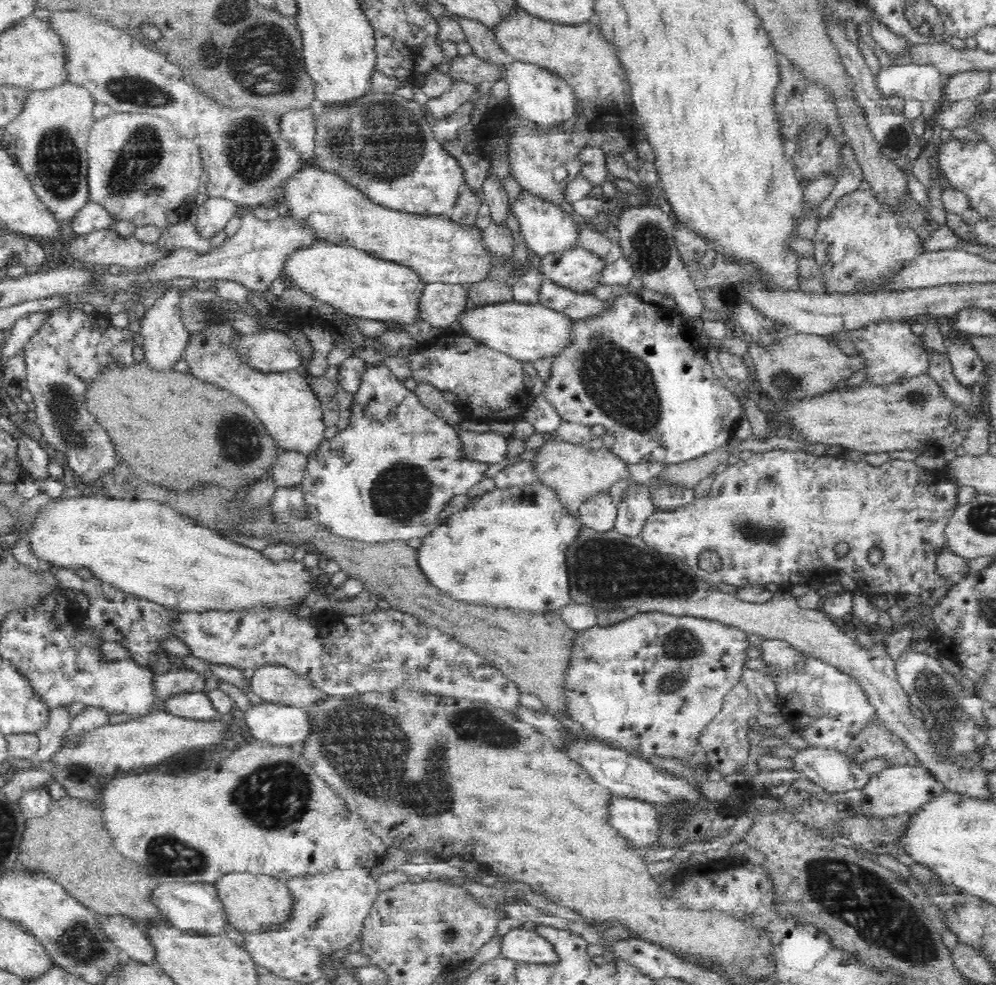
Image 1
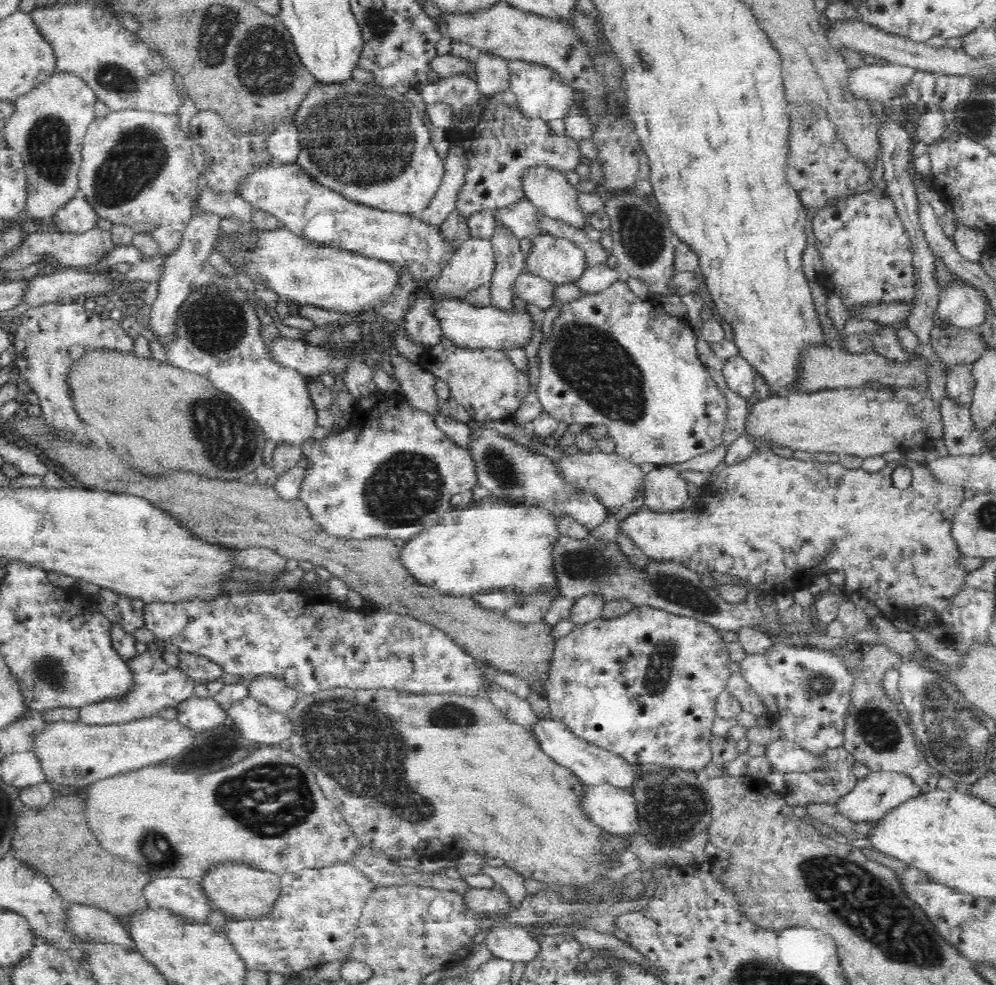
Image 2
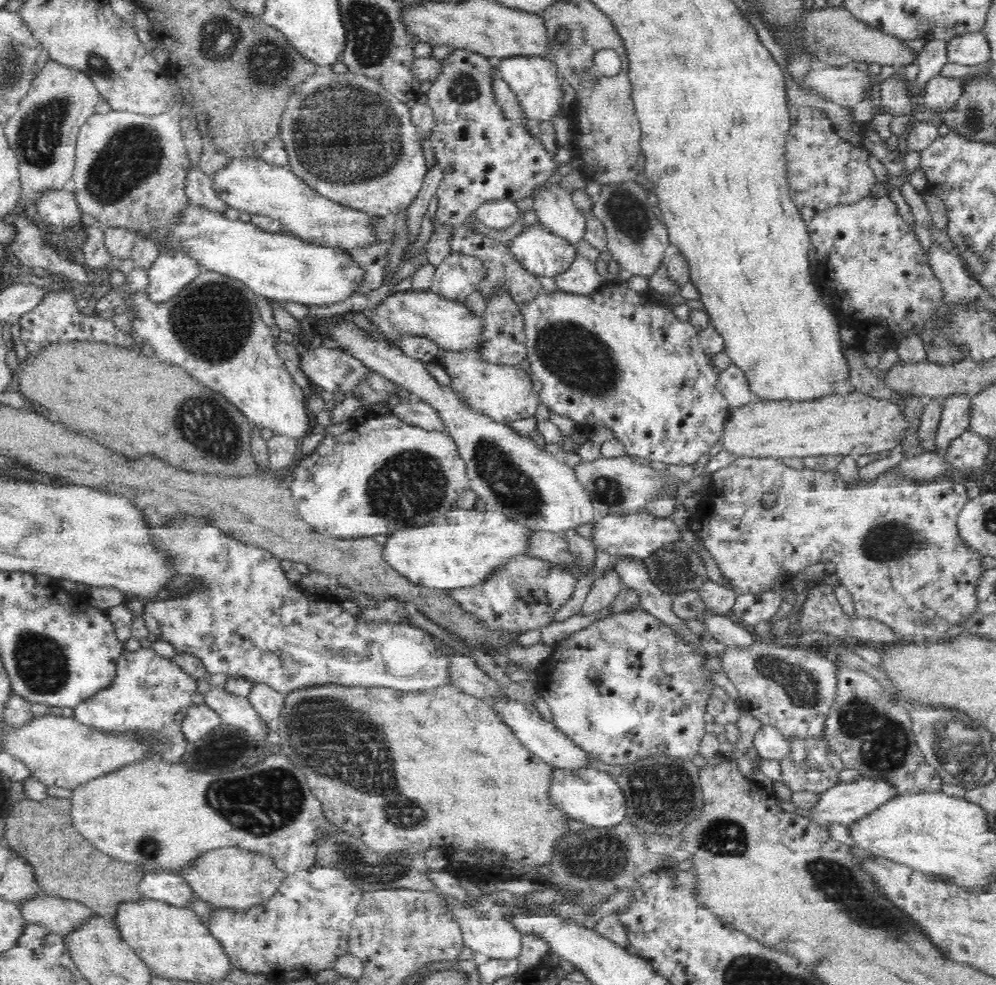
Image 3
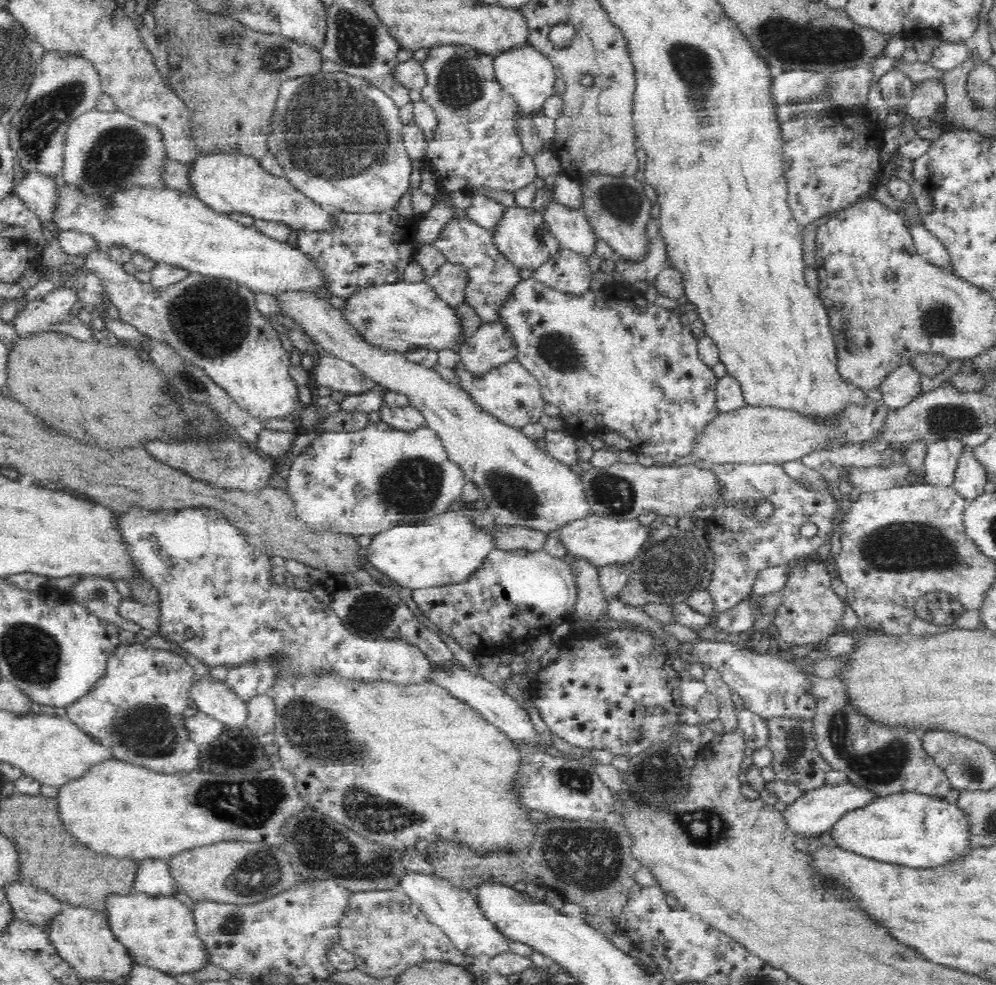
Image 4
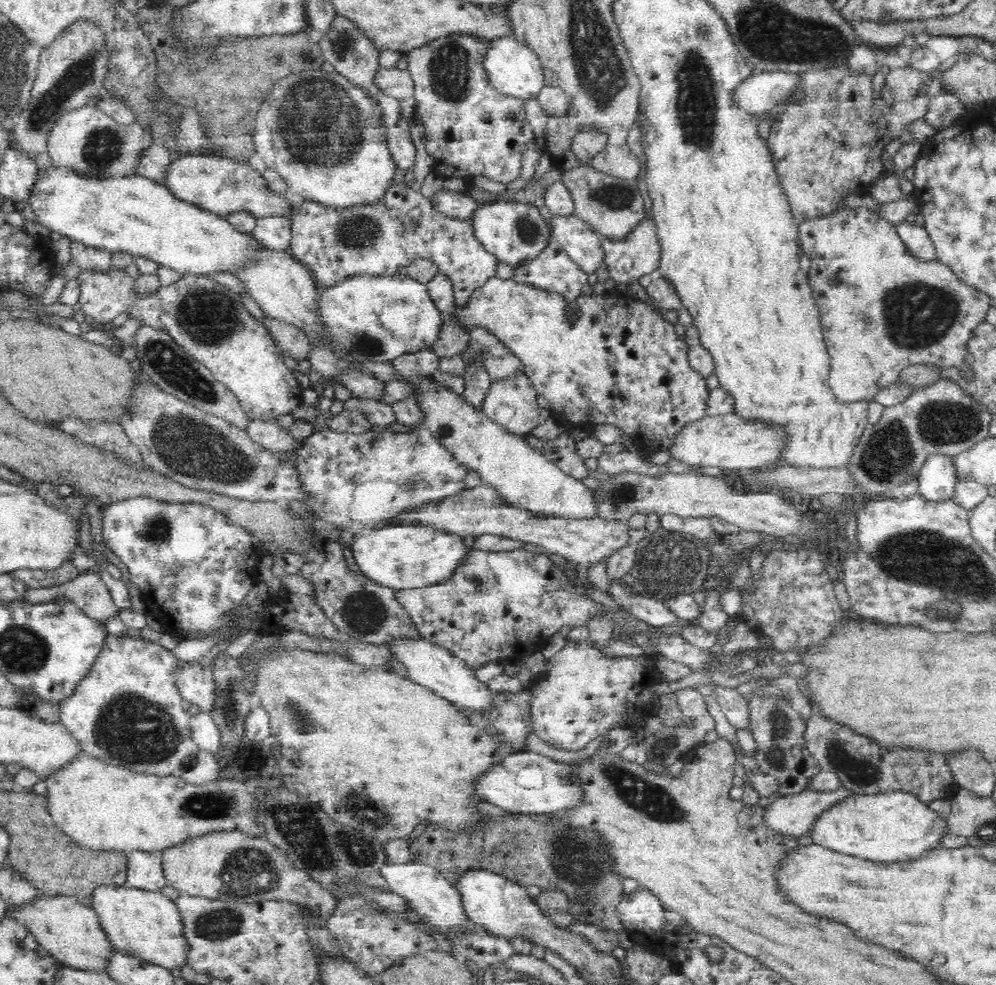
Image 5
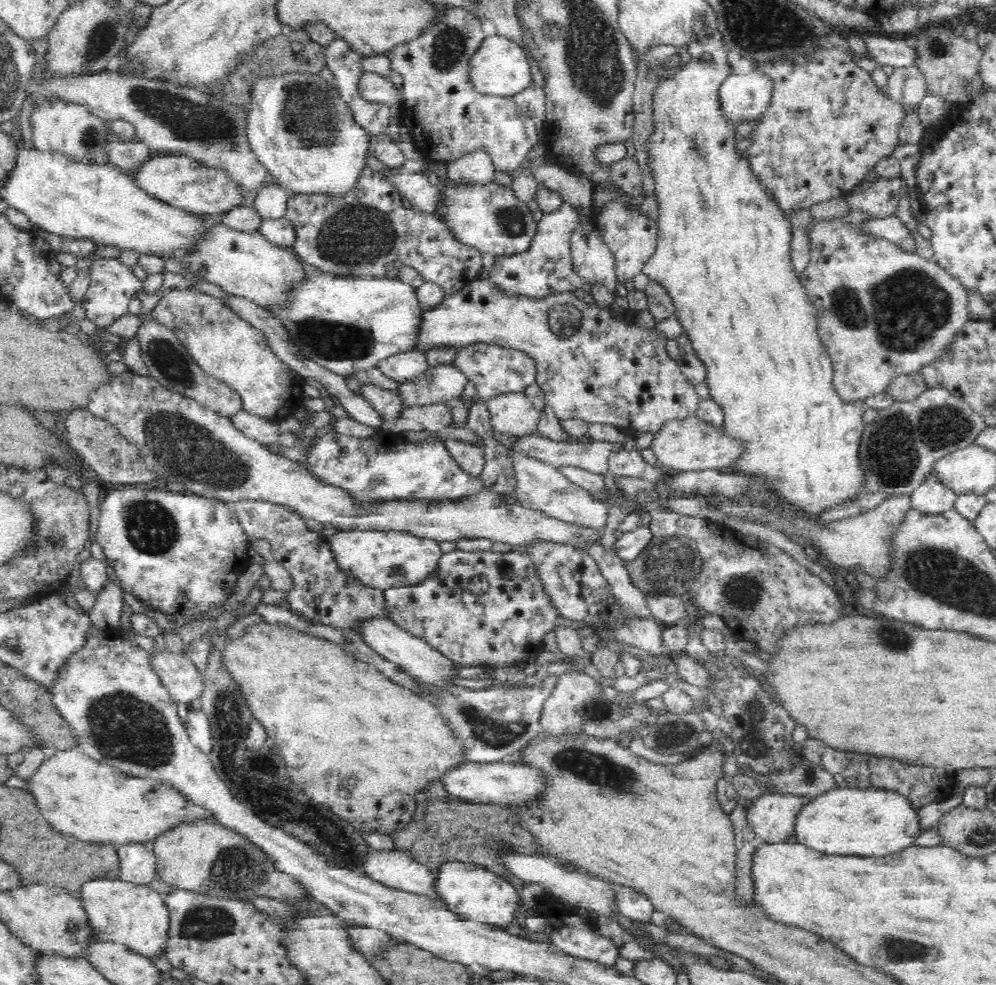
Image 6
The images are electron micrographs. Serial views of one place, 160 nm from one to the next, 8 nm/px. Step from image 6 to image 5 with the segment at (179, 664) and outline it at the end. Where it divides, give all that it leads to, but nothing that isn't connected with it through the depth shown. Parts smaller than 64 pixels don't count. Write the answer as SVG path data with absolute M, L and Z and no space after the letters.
M196 662L184 665L176 678L180 695L191 704L196 704L200 712L212 713L218 704L216 679L210 666Z

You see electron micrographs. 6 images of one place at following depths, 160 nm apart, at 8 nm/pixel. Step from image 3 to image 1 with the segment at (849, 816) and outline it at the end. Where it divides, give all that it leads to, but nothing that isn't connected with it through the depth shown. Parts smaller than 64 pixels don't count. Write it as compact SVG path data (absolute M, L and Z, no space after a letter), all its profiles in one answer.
M894 764L886 770L870 776L870 782L862 788L862 811L869 816L892 816L914 813L946 792L947 788L934 776L934 774L921 765L902 766Z

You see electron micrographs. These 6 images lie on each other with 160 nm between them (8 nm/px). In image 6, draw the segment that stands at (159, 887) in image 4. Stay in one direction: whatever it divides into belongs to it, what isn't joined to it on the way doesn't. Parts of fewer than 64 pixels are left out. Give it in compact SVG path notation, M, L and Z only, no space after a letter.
M131 843L116 847L120 858L120 881L148 886L157 879L157 859L151 844Z

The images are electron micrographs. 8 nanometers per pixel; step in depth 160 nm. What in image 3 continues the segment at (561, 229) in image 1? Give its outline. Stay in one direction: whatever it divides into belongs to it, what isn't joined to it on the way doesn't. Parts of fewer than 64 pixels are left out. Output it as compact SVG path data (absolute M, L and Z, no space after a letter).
M510 200L486 202L476 210L476 217L486 226L495 230L504 230L520 220L520 209Z

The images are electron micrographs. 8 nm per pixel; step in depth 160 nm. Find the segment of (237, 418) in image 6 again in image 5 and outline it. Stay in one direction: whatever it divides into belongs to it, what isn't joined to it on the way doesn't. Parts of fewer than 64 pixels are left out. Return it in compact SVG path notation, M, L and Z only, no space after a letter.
M252 419L247 432L253 442L276 455L296 449L301 443L297 442L286 429L272 421Z

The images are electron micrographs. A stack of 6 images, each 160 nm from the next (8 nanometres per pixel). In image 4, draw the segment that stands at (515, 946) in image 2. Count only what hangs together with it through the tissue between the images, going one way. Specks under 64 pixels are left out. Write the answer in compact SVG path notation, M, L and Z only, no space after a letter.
M411 871L407 872L406 877L403 876L400 890L420 905L420 909L428 915L428 919L440 926L464 955L494 958L504 952L510 952L511 939L484 915L473 892L454 887L448 880L439 878L438 875L428 877Z

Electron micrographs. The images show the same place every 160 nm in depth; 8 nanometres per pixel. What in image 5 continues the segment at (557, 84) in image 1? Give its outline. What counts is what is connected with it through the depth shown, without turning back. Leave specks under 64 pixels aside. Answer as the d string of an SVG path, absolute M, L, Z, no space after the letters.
M505 37L489 44L490 51L484 58L484 67L488 71L490 84L494 89L502 94L530 100L537 98L540 90L546 86L546 76L544 76L544 65L540 57L525 45L518 43L513 37Z

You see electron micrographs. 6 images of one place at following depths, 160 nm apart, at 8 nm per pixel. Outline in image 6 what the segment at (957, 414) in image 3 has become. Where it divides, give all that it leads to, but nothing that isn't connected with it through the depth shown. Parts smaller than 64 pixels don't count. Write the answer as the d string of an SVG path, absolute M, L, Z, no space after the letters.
M930 471L924 482L911 494L911 506L923 514L940 514L950 510L959 494L952 487L942 483L938 473Z

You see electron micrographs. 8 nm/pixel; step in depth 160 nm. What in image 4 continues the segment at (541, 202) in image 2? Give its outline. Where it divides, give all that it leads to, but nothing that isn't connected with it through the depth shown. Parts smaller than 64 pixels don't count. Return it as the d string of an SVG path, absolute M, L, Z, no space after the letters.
M553 199L543 208L541 216L562 248L586 255L586 258L594 254L596 236L583 210L573 209Z

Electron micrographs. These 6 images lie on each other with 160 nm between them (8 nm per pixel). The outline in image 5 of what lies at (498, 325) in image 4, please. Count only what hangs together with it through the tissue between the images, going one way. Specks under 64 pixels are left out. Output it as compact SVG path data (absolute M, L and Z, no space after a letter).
M488 349L480 351L471 358L463 370L463 378L466 381L463 398L471 402L477 410L483 410L484 398L490 390L490 383L493 382L484 361L486 356L488 356Z

